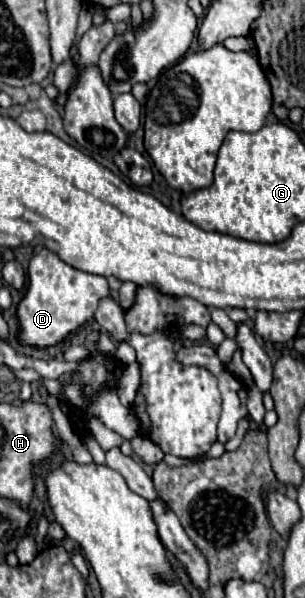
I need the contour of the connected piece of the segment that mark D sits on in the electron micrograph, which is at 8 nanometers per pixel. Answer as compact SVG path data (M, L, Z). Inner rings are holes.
M41 250L29 262L29 286L23 300L17 304L19 332L17 340L29 348L51 348L67 338L73 330L93 318L99 300L109 296L109 286L103 276L81 272L57 258L49 250Z

